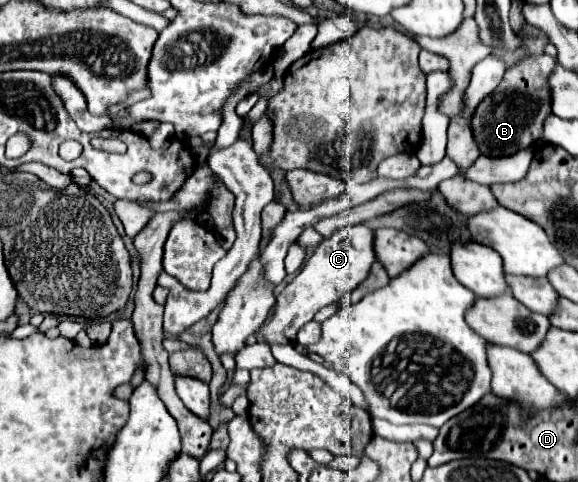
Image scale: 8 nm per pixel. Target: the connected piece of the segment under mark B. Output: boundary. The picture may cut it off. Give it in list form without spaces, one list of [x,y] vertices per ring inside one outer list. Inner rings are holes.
[[[540,54],[540,56],[528,56],[514,68],[506,70],[494,94],[484,98],[484,102],[478,106],[472,120],[474,136],[482,154],[510,156],[540,140],[542,124],[546,116],[550,116],[552,112],[548,76],[552,74],[554,64],[556,64],[556,58],[548,54]]]

